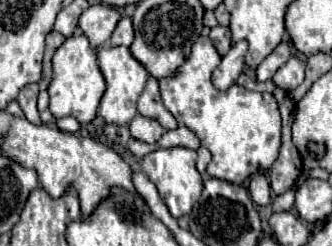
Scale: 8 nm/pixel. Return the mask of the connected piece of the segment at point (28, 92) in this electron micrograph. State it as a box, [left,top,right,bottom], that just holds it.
[19,84,41,124]

